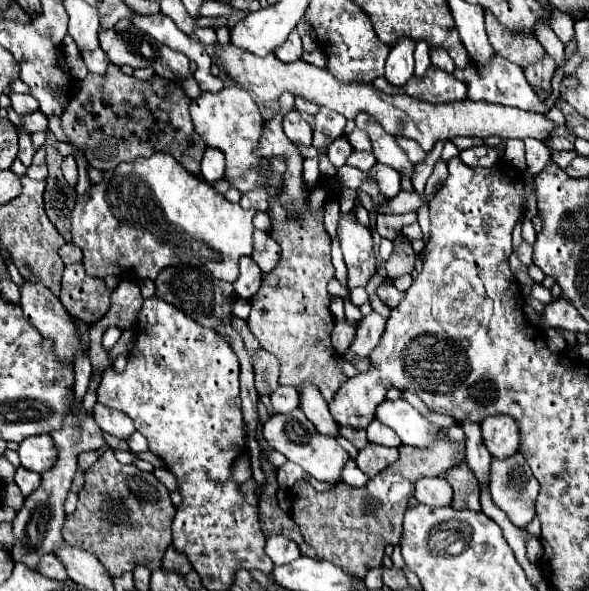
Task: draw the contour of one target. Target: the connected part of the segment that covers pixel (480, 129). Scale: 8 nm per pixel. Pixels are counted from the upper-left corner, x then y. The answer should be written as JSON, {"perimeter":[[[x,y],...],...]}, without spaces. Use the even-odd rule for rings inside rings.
{"perimeter":[[[220,42],[214,44],[216,50],[216,60],[224,66],[226,74],[238,82],[242,88],[254,92],[260,100],[276,100],[284,90],[294,92],[296,96],[306,96],[308,100],[316,102],[318,106],[330,106],[332,110],[344,114],[346,118],[356,118],[358,112],[366,110],[372,114],[388,134],[396,134],[398,128],[402,128],[402,134],[406,138],[416,140],[426,152],[432,150],[436,140],[452,140],[456,136],[478,136],[478,138],[490,138],[490,136],[500,136],[504,140],[508,138],[538,138],[546,140],[552,130],[556,128],[554,122],[544,118],[542,114],[536,112],[524,112],[518,108],[510,106],[500,106],[500,104],[488,104],[488,102],[472,102],[464,100],[458,104],[426,104],[418,102],[416,98],[410,98],[406,94],[384,94],[376,90],[372,84],[340,84],[330,78],[330,72],[324,68],[316,68],[304,60],[296,60],[290,64],[284,64],[278,60],[272,52],[264,58],[238,48],[234,44],[222,46]]]}

